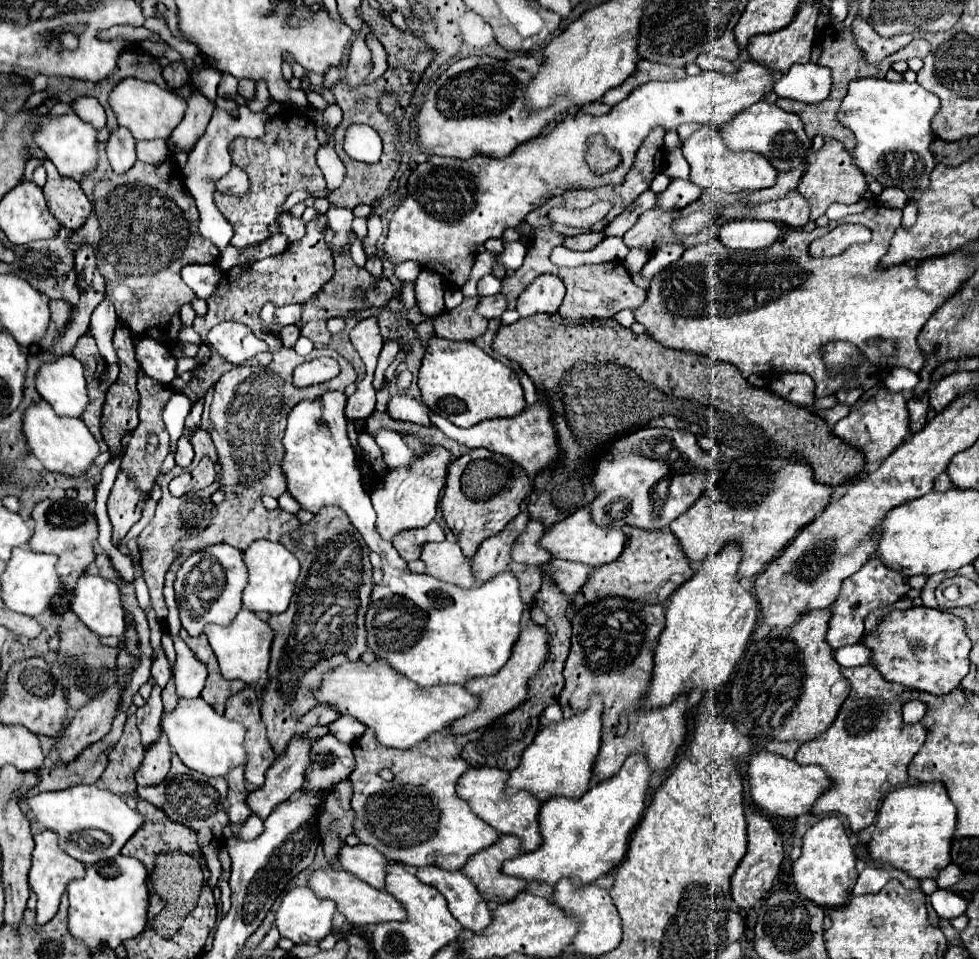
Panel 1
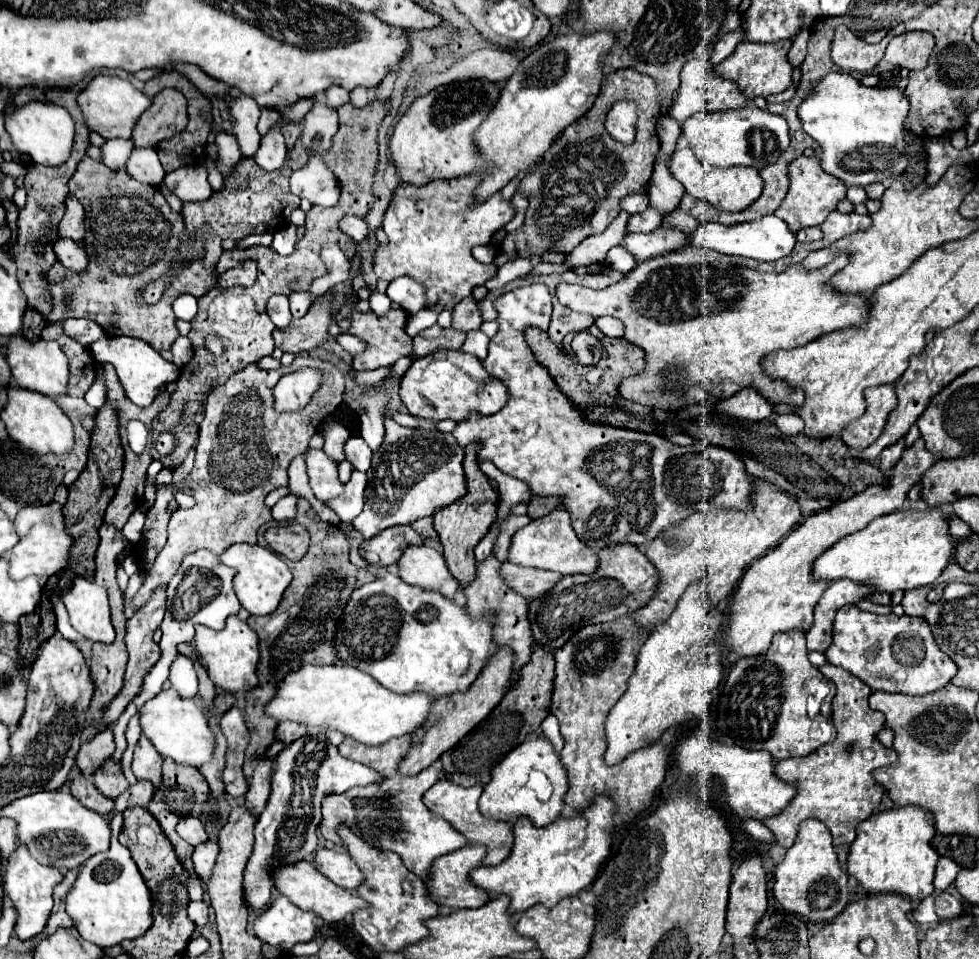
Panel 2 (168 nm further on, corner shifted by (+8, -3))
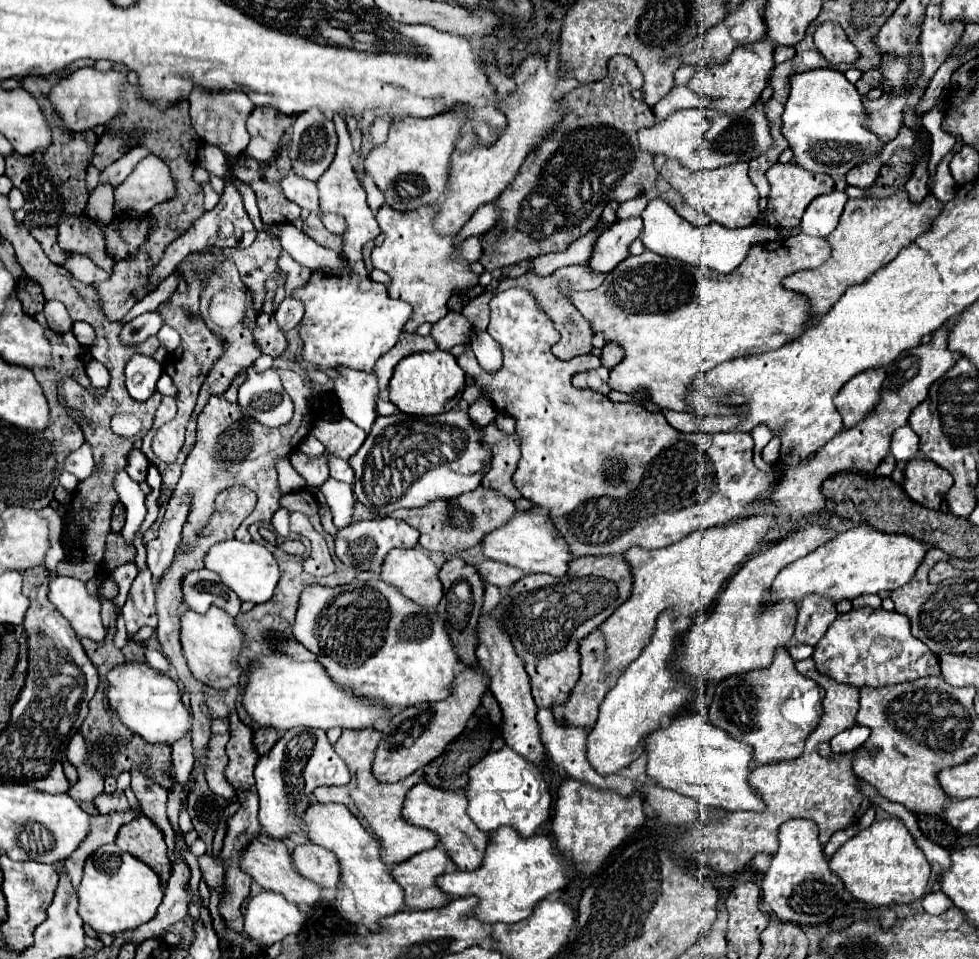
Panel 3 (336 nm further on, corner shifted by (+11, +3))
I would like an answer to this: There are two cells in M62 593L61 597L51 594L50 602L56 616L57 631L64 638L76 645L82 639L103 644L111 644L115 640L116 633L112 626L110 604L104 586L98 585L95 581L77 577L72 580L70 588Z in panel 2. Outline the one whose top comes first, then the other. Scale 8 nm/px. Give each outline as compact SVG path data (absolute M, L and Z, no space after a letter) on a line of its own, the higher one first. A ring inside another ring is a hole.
M79 578L72 580L70 588L62 592L69 623L84 639L111 644L116 638L112 626L108 594L104 586L95 581Z
M51 594L51 605L53 605L54 613L56 616L56 628L57 631L70 642L74 642L76 645L84 639L84 636L79 634L71 623L69 623L68 612L62 602L61 597L57 594Z

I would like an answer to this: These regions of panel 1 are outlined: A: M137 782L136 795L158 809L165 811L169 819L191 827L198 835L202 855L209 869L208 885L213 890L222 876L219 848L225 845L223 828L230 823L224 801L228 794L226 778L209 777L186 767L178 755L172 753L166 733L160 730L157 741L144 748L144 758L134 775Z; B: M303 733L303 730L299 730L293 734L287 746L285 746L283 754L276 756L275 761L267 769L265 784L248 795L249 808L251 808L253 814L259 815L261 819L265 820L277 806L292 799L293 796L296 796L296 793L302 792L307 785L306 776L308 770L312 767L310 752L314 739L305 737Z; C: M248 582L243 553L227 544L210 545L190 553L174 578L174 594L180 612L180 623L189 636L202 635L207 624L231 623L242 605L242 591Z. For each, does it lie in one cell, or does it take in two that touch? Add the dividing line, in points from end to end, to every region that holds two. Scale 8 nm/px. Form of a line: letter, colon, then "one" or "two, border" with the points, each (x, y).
A: two, border (173, 754), (170, 758), (168, 772), (158, 783), (138, 786)
B: one
C: one

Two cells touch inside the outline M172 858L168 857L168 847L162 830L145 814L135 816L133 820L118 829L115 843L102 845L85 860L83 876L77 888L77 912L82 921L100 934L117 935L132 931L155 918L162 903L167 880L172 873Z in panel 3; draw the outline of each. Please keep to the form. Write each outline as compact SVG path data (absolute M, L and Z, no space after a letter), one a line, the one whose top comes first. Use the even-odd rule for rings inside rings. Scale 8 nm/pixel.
M145 814L118 829L115 843L134 858L158 873L161 886L166 887L172 873L172 858L168 857L168 847L162 830Z
M117 843L102 845L86 858L76 891L77 912L82 921L97 933L110 935L132 931L154 919L164 897L158 873L138 858L122 851Z

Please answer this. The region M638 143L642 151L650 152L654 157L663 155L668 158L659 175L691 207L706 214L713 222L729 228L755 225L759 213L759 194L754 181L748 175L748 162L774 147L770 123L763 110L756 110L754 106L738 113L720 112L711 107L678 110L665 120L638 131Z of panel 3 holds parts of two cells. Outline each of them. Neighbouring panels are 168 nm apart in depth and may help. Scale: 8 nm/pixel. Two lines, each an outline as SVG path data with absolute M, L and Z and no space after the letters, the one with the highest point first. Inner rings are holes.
M754 106L738 113L720 112L711 107L678 110L665 120L657 121L653 126L638 131L638 143L642 151L650 152L654 157L663 155L667 158L678 159L690 170L713 170L737 162L748 163L774 147L769 120L763 110L756 110Z
M668 158L659 175L682 195L684 202L706 214L713 222L729 228L755 225L759 213L759 194L748 175L748 163L737 162L713 170L690 170L678 159Z

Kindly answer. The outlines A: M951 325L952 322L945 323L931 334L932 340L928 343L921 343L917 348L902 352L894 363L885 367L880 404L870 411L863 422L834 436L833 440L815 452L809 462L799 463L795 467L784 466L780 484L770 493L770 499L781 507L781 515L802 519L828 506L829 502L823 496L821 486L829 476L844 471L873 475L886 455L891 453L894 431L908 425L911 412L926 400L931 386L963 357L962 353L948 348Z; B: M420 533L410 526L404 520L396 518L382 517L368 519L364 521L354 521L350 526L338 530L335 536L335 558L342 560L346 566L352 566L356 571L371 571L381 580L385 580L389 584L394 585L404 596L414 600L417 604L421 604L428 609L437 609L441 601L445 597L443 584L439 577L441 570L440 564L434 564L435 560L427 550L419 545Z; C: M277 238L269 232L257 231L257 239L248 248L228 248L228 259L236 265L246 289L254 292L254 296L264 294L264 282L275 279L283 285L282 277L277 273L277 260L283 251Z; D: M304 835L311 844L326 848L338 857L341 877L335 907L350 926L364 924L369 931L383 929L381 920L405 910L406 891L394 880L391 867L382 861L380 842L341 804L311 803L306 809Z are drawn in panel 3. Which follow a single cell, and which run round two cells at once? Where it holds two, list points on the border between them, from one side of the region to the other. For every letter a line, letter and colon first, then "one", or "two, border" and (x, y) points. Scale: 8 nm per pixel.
A: one
B: two, border (418, 545), (394, 548), (383, 559), (377, 575)
C: one
D: one

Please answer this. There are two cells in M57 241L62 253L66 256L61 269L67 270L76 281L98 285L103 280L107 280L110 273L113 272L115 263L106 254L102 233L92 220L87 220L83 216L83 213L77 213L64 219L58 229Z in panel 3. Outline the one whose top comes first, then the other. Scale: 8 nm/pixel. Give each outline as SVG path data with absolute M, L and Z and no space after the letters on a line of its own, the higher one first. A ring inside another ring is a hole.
M77 213L64 219L58 229L58 245L65 251L78 252L88 256L94 264L110 275L113 272L115 263L107 256L105 241L99 228L92 220L87 220L83 213Z
M65 251L64 254L66 261L61 269L67 270L76 281L98 285L109 277L108 273L89 260L88 256L72 251Z

